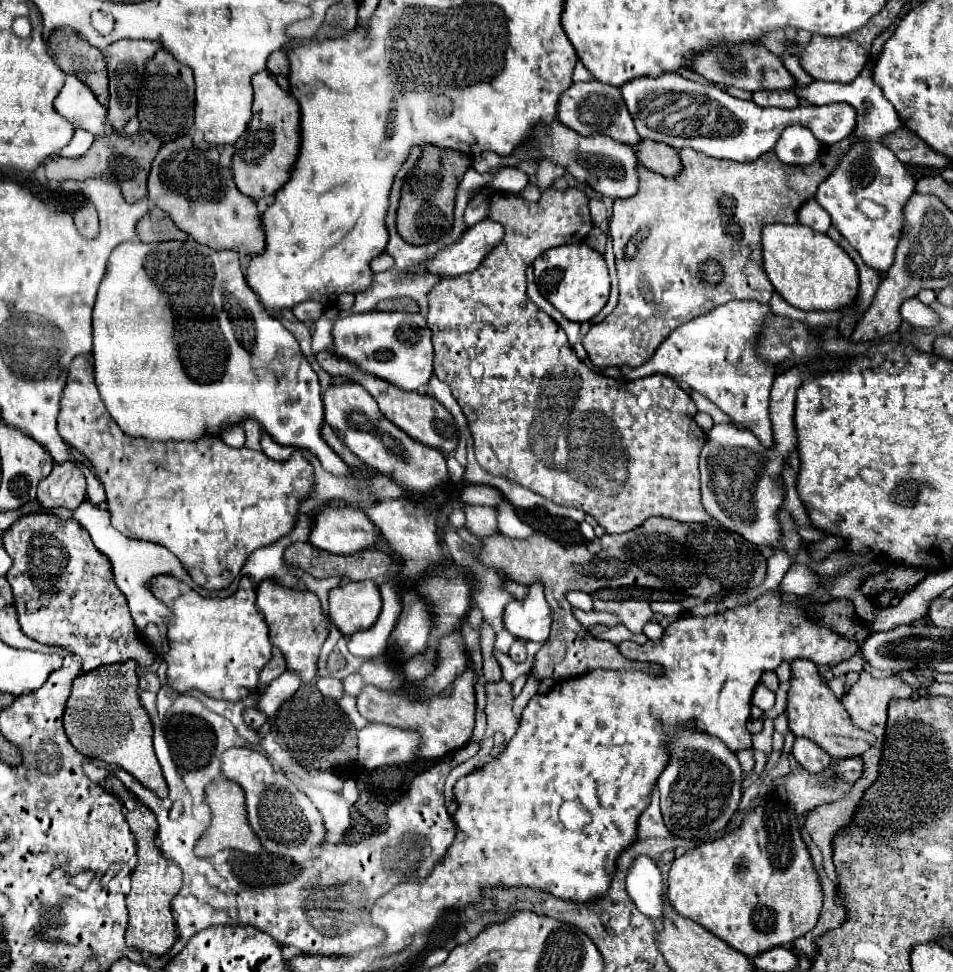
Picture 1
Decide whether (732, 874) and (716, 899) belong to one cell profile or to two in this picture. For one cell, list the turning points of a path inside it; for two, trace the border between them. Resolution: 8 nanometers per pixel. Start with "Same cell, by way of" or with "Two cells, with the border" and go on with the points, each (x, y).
Same cell, by way of (721, 878)

